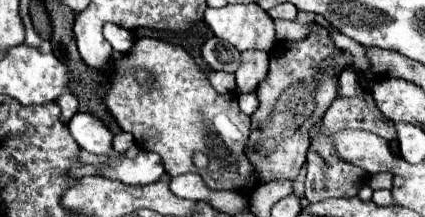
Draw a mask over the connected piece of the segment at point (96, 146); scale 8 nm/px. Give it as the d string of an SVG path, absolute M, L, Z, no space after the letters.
M77 112L73 120L69 120L69 130L75 142L87 152L105 156L111 150L113 142L111 130L97 116L89 112Z

